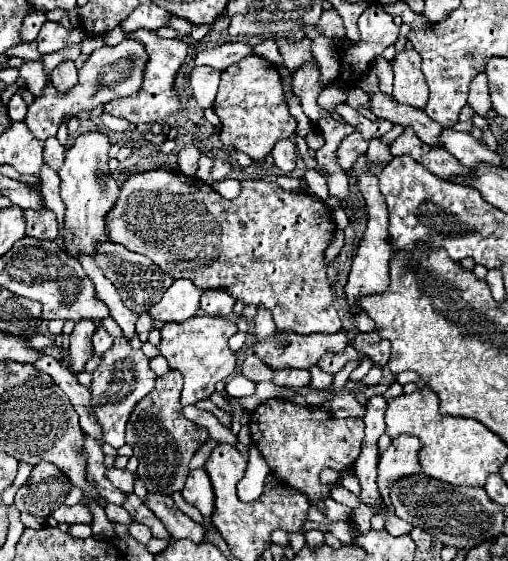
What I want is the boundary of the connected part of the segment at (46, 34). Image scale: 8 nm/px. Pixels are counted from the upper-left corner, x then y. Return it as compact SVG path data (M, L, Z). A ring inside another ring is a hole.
M45 21L39 35L37 35L41 55L59 51L59 49L63 49L79 39L83 39L83 35L79 31L69 31L61 23L53 23L53 21Z

